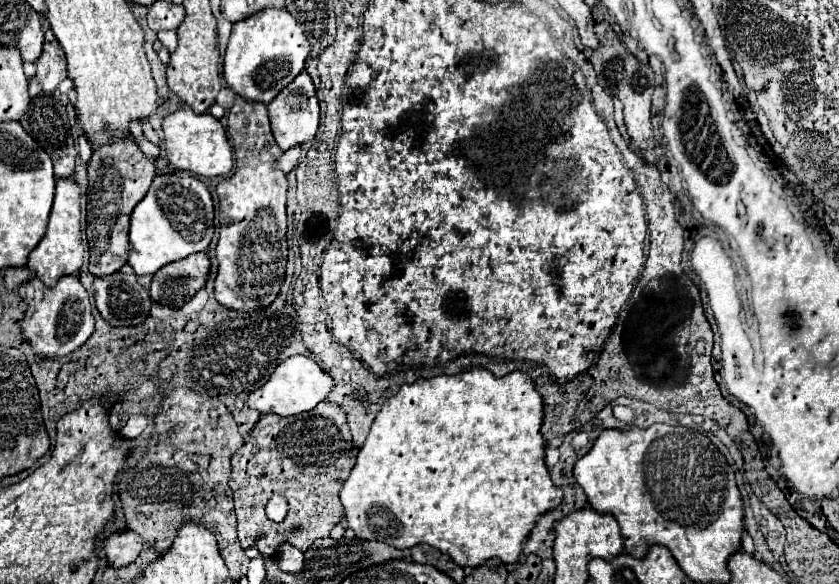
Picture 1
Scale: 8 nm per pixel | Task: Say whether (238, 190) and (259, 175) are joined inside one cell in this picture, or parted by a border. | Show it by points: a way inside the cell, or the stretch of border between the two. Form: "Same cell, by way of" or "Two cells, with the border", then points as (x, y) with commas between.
Same cell, by way of (248, 186)

